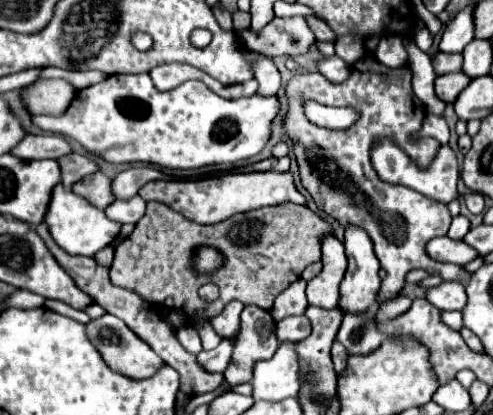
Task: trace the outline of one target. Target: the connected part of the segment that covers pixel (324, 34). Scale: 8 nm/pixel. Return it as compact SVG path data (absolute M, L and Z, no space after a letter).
M306 17L306 21L312 27L312 31L314 31L314 35L316 35L318 41L330 41L330 43L336 41L336 33L324 21L320 21L316 17Z

